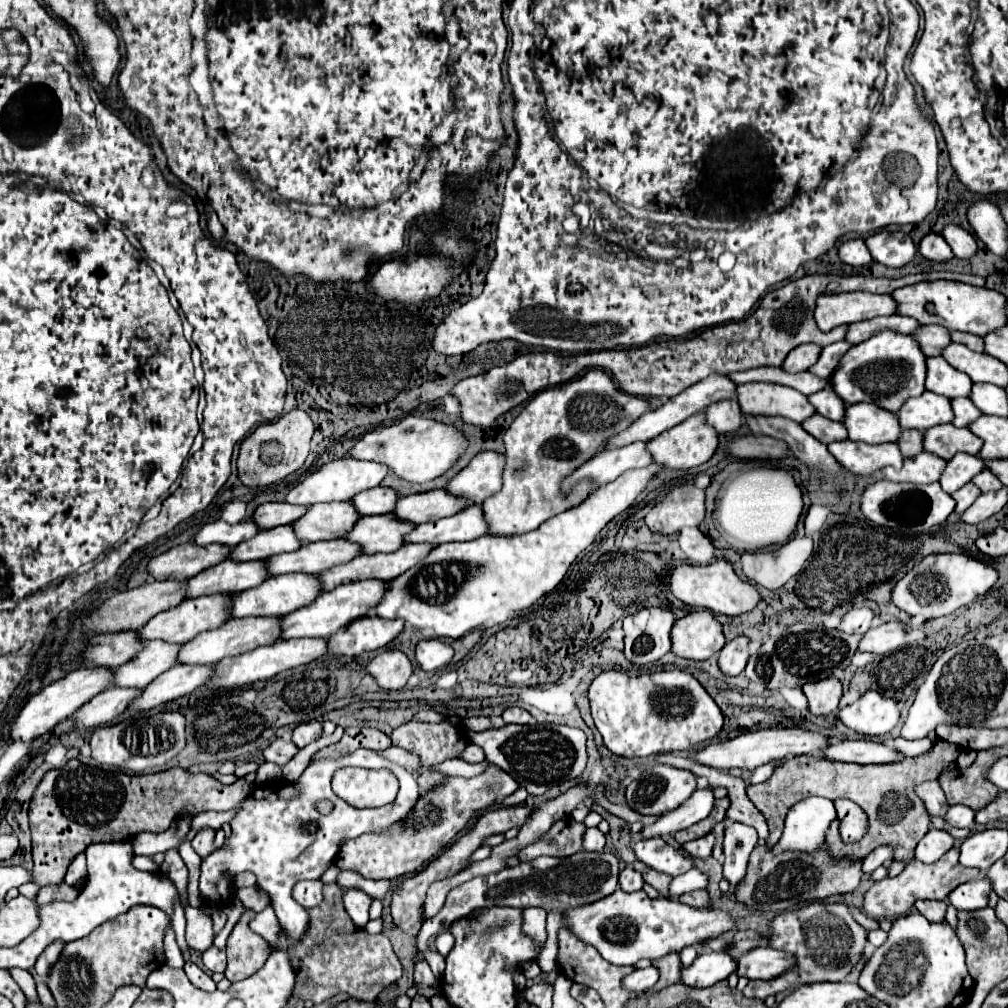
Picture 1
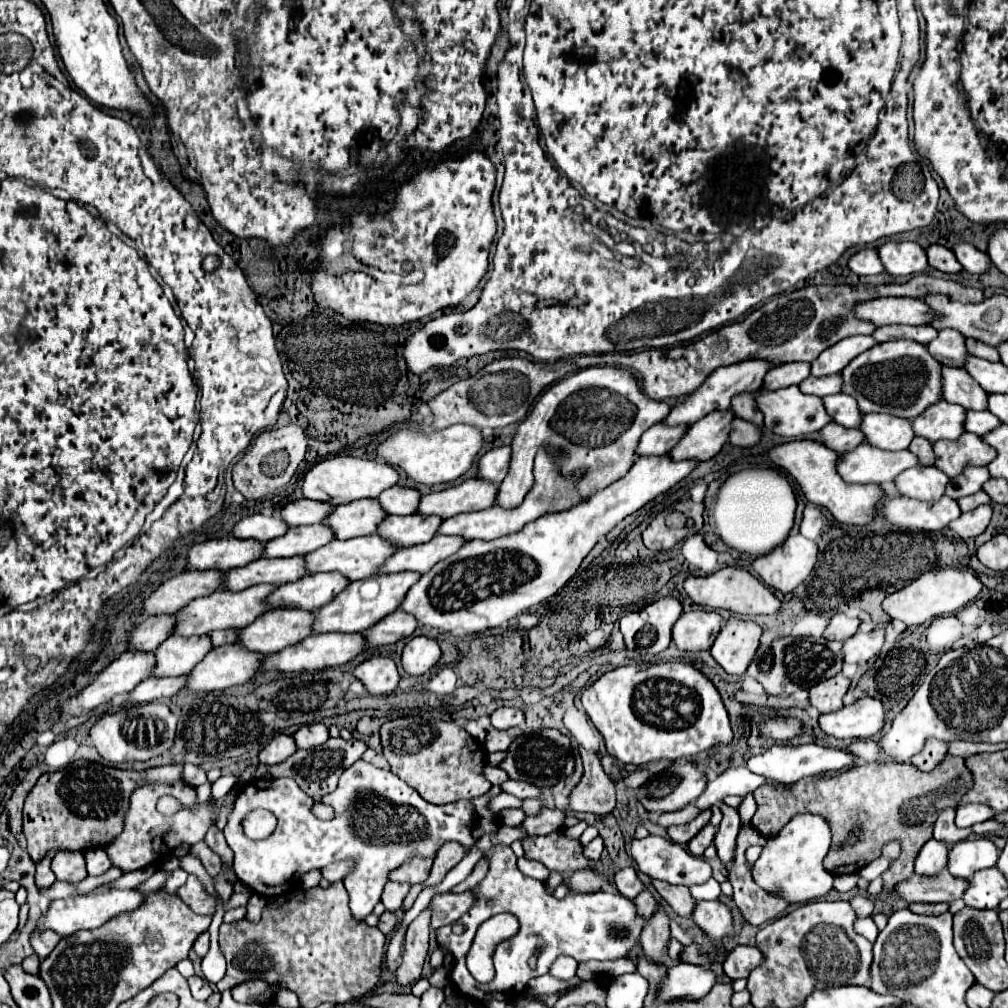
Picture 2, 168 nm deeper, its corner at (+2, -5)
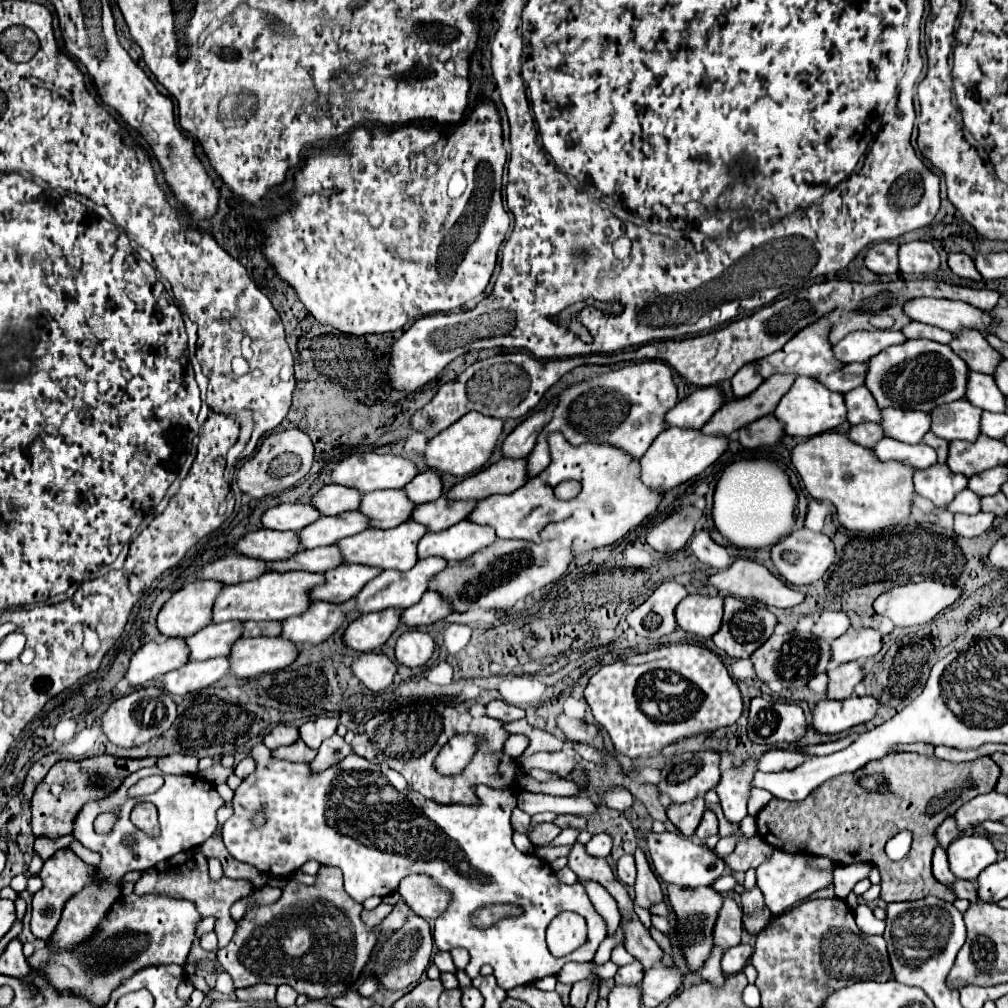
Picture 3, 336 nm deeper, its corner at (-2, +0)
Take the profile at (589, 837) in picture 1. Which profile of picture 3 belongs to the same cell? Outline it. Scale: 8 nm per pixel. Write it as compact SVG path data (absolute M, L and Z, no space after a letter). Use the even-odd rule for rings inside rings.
M598 833L586 843L586 849L594 857L608 857L610 849L612 849L612 839L610 839L608 833Z

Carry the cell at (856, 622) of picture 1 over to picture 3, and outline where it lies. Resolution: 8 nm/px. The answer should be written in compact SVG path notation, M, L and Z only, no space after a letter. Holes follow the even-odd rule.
M824 611L814 625L814 633L826 641L834 641L850 629L850 617L840 611Z

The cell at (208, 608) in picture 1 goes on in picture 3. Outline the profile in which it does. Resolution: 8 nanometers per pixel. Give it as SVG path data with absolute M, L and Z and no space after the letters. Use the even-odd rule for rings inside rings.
M266 571L252 581L244 581L244 583L238 583L238 585L226 585L226 587L222 587L220 595L214 601L212 621L214 623L234 621L234 619L236 621L282 621L286 617L300 615L310 605L310 599L308 599L306 591L312 585L318 585L320 581L322 581L320 573Z

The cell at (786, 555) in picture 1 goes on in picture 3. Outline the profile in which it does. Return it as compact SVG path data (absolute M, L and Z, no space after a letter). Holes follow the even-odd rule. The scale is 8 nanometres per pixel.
M806 527L794 531L792 535L788 535L786 539L782 539L780 543L776 543L770 551L770 559L776 567L776 571L790 583L790 585L810 585L814 581L818 581L828 567L832 565L836 553L834 553L834 543L824 535L824 533L814 533Z

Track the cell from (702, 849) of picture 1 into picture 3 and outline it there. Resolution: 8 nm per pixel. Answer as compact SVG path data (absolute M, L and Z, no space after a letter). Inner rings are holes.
M706 811L698 829L696 829L696 837L700 841L706 841L710 835L718 835L718 821L716 821L716 815L712 811Z

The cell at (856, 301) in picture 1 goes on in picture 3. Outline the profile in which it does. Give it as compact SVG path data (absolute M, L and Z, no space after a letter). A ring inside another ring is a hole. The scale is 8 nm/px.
M916 297L902 305L904 315L912 321L928 323L940 327L944 331L954 333L956 329L980 329L984 331L990 325L990 315L960 301L952 299L932 299L932 297Z

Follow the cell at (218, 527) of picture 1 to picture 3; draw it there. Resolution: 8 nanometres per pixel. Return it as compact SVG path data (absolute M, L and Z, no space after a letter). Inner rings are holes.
M284 503L264 511L262 527L276 529L276 531L300 531L312 521L316 521L318 517L320 513L316 513L316 509L312 509L310 505Z

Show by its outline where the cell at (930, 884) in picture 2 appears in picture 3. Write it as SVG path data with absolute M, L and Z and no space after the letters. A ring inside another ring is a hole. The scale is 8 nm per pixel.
M956 879L950 889L954 891L954 895L958 899L968 899L970 903L978 903L980 899L976 897L976 889L974 889L974 883L972 881L966 881L966 879Z

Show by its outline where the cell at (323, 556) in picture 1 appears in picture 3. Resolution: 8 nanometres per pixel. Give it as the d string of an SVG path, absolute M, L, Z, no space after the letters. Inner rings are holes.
M406 521L400 523L394 529L364 529L362 533L356 533L348 539L338 541L338 549L340 555L344 559L344 563L358 563L358 565L368 565L368 567L378 567L382 571L386 569L396 569L396 571L408 571L416 565L416 545L422 539L422 535L428 529L424 529L424 525L416 523L416 521Z

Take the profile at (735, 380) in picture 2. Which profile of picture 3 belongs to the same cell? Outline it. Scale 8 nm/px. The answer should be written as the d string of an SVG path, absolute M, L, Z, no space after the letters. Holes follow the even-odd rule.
M830 319L824 321L816 321L816 325L810 325L808 329L802 329L796 337L792 337L792 341L788 341L780 351L762 357L760 361L756 361L756 371L762 379L768 379L774 373L794 373L794 375L806 375L806 377L818 377L824 373L834 373L836 369L842 369L844 365L840 365L834 359L832 353L832 345L828 343L828 329L830 329Z

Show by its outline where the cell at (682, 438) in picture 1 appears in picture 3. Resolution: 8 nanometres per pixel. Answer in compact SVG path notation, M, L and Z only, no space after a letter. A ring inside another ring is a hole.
M778 373L768 377L752 395L722 405L710 417L708 425L704 425L700 429L702 435L730 437L734 431L742 429L750 421L770 415L774 411L774 407L778 405L780 397L784 397L790 391L794 379L796 379L794 375L778 375Z

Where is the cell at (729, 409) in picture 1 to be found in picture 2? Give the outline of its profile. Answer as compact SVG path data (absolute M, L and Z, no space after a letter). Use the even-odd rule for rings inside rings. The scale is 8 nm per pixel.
M736 418L732 422L732 432L730 432L730 444L732 446L740 446L740 448L748 448L758 444L762 438L762 428L754 426L752 422L740 420Z

